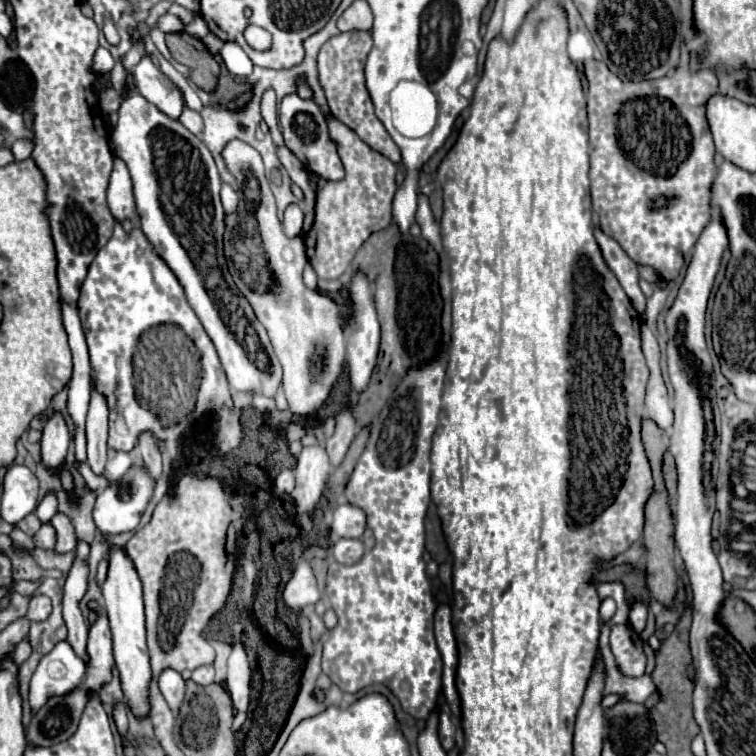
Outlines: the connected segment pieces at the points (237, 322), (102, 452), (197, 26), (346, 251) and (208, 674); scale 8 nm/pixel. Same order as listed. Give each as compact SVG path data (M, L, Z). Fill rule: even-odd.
M137 39L131 51L121 57L127 81L121 93L119 121L111 133L113 153L127 163L133 179L139 227L181 281L189 305L217 347L229 385L235 391L275 397L281 385L281 365L265 327L257 321L253 307L237 291L227 271L223 253L225 213L219 199L221 179L215 161L197 135L187 131L177 119L169 119L135 89L129 71L145 53L143 41Z
M93 389L87 415L87 463L95 475L103 475L107 463L107 417L105 397Z
M197 17L195 21L187 23L183 31L189 33L189 35L197 35L197 39L203 39L203 37L209 33L209 27L207 27L207 23L205 23L201 17Z
M335 117L327 119L331 139L337 143L339 157L345 165L345 179L341 181L323 181L317 191L317 205L315 205L315 223L311 231L305 235L305 247L307 247L307 259L319 279L339 279L347 269L351 259L355 257L357 249L369 239L371 233L381 231L391 225L391 201L395 195L395 163L389 161L385 155L371 149L367 143L363 143L349 127L345 127Z
M199 667L199 669L193 671L191 681L197 683L197 685L201 685L201 687L207 687L209 683L213 683L213 675L215 675L213 667Z

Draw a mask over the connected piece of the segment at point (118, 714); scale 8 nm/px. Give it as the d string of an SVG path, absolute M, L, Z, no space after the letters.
M121 703L115 707L113 717L115 717L115 723L117 723L117 727L119 727L119 731L121 731L123 739L125 739L125 733L127 733L127 715L125 715L125 709L123 709L123 705L121 705Z

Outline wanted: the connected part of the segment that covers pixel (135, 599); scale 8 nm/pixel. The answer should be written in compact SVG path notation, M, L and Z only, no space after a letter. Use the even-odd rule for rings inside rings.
M113 549L109 557L109 575L103 583L103 607L107 611L111 633L113 633L113 655L121 675L123 693L129 701L129 707L135 715L147 715L147 687L151 681L151 667L149 667L149 653L145 643L145 615L143 615L143 595L141 595L141 581L131 559L125 555L125 549Z

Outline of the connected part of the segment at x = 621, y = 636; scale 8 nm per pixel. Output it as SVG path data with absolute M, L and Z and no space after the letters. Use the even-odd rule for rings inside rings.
M629 623L611 627L611 651L621 675L641 677L645 673L647 661L643 653L643 641L633 627L629 627Z

